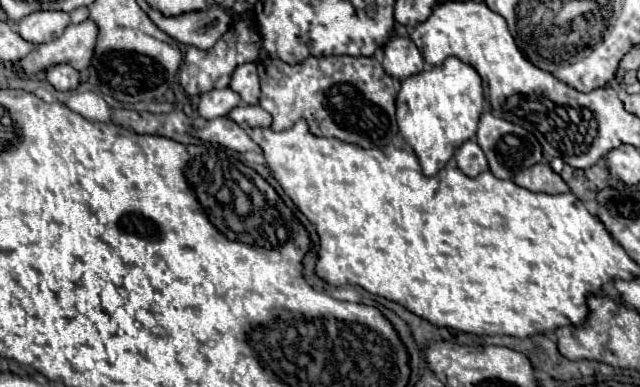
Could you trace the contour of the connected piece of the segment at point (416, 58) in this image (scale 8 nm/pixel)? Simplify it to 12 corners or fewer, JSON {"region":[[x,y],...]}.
{"region":[[394,36],[382,48],[382,68],[404,80],[424,70],[410,38]]}

